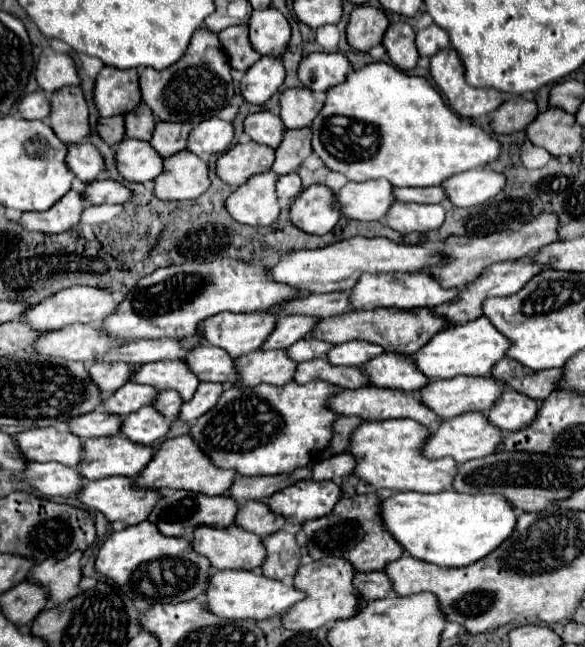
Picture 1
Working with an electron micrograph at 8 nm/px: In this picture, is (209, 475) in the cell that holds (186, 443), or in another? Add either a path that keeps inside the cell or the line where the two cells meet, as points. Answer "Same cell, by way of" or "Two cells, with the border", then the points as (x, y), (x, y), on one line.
Same cell, by way of (199, 461)

